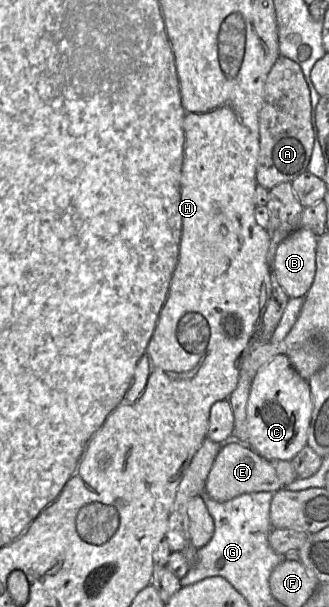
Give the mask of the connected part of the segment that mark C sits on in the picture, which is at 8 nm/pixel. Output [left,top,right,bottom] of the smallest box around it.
[247,354,313,461]

